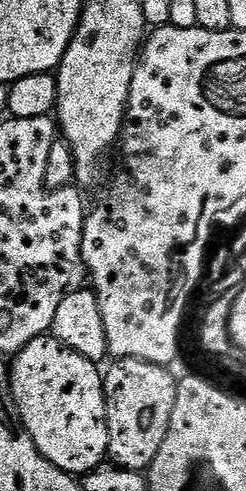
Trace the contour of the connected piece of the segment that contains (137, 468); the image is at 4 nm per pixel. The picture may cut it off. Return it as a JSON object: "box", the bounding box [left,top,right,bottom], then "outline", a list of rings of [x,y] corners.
{"box":[102,359,178,473],"outline":[[[115,359],[113,363],[110,369],[105,369],[102,382],[102,389],[106,395],[106,425],[110,447],[108,456],[119,468],[126,468],[129,472],[145,473],[156,458],[160,446],[164,446],[164,438],[168,434],[168,426],[178,393],[176,376],[170,373],[169,367],[143,360]]]}

